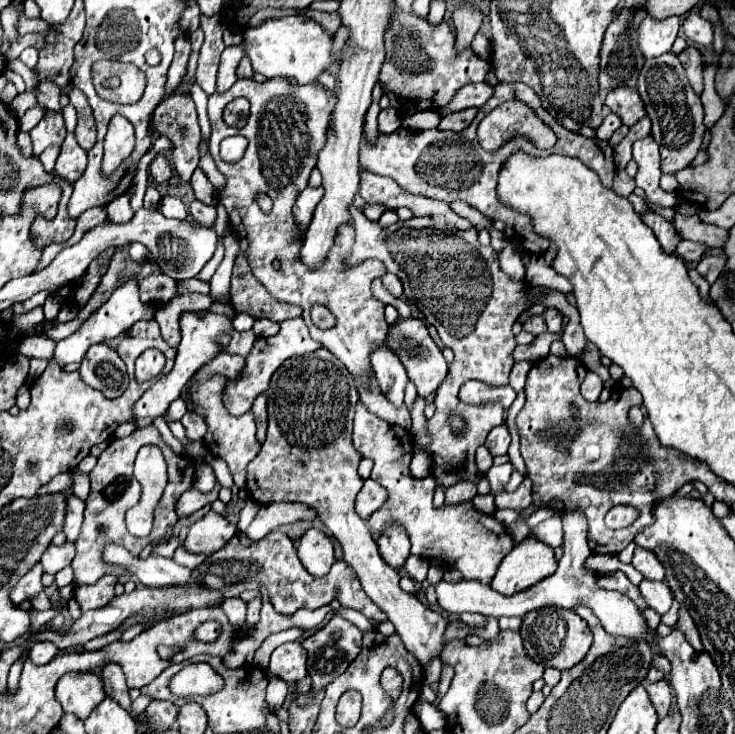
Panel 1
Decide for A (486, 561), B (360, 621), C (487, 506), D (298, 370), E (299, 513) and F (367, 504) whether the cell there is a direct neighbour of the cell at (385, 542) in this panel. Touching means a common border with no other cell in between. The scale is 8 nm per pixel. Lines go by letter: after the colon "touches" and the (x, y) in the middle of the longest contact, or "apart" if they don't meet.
A: touches (404, 531)
B: apart
C: apart
D: touches (384, 559)
E: apart
F: apart

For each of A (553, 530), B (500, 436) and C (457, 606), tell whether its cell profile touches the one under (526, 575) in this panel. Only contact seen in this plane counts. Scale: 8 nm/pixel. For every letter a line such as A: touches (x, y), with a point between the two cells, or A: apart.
A: touches (542, 541)
B: apart
C: touches (523, 589)

